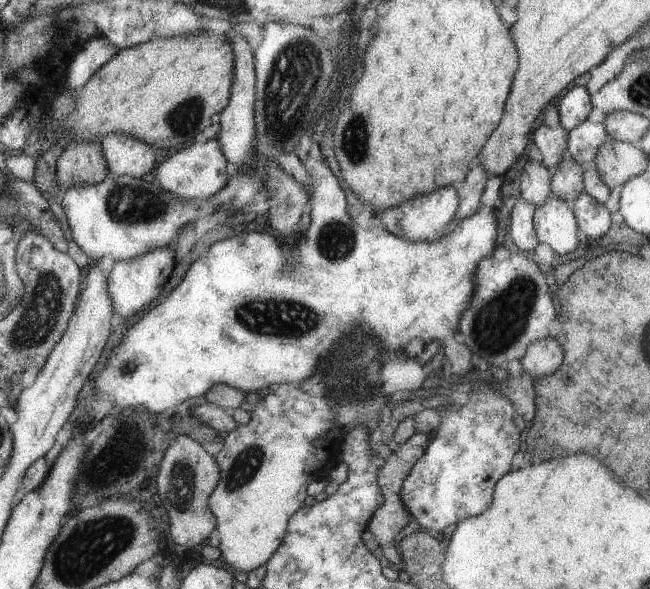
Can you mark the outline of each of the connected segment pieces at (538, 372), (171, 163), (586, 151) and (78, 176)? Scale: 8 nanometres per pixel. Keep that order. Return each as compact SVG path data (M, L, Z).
M554 336L545 340L533 340L525 348L525 356L519 360L521 368L534 379L537 376L549 376L561 364L561 348Z
M215 139L205 143L185 144L175 154L165 158L159 166L155 166L155 180L159 180L159 187L173 197L183 200L209 199L227 184L230 167L221 155Z
M581 122L577 128L567 133L566 154L577 164L589 162L595 156L595 150L604 143L606 132L602 123Z
M97 139L87 141L73 141L63 148L56 162L56 181L62 188L79 185L82 183L96 184L102 182L108 176L106 161Z

